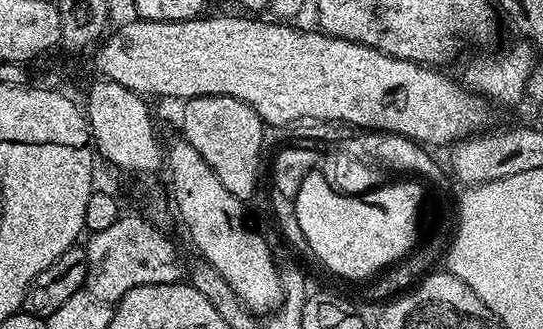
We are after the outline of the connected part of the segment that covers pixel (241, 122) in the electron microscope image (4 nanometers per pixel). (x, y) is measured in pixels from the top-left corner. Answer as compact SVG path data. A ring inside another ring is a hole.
M191 97L184 102L184 105L185 114L181 117L181 125L185 128L184 140L189 141L191 147L195 147L195 151L199 151L199 155L203 155L207 167L211 167L211 171L215 171L215 175L219 175L219 183L223 183L223 187L227 187L227 191L231 191L231 195L235 195L242 203L248 202L248 197L257 189L257 176L261 173L261 129L263 130L261 116L247 103L234 97Z

